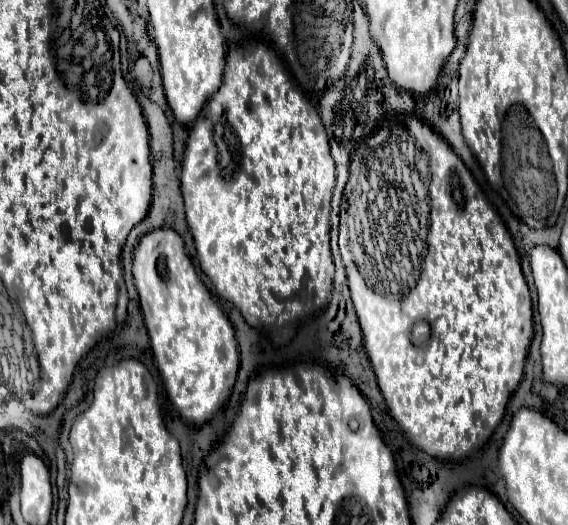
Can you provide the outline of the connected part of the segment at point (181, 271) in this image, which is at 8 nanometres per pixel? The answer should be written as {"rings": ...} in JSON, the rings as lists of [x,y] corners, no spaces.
{"rings":[[[157,228],[141,238],[133,254],[133,278],[167,396],[181,418],[203,424],[225,404],[235,384],[239,370],[235,330],[199,280],[175,230]]]}

